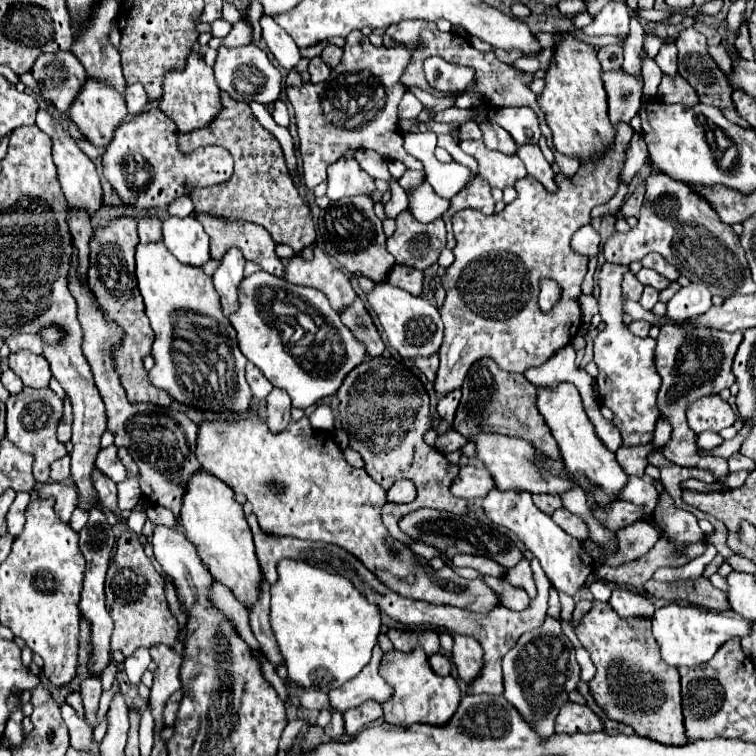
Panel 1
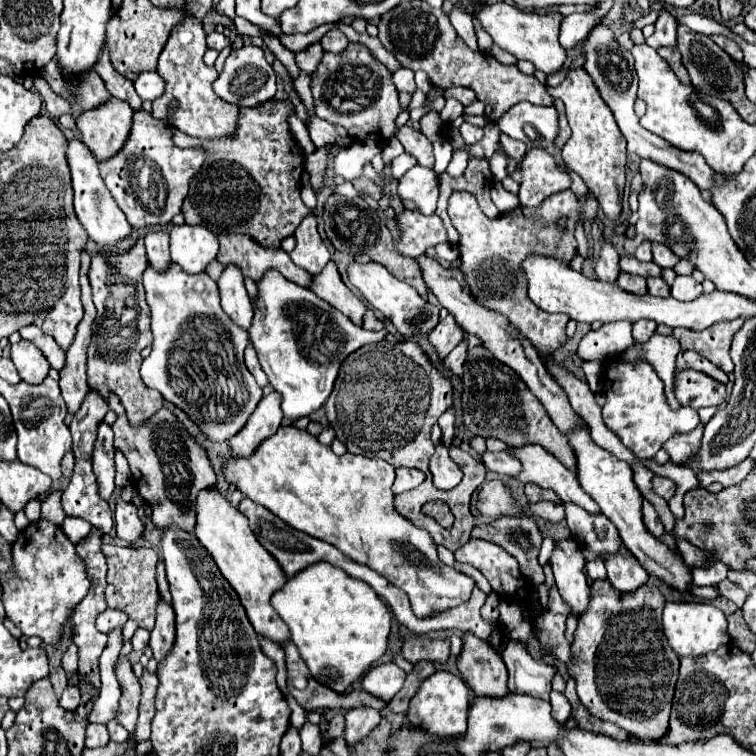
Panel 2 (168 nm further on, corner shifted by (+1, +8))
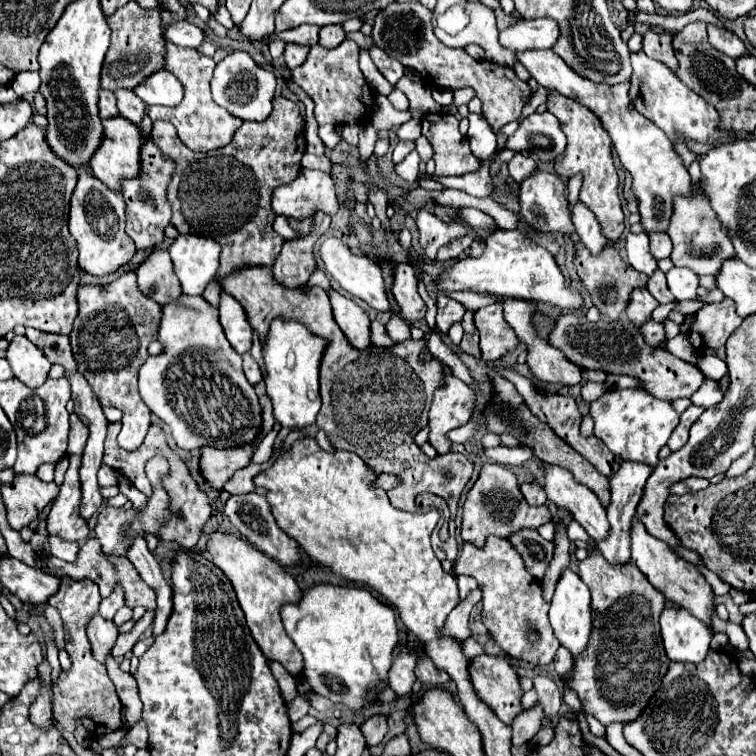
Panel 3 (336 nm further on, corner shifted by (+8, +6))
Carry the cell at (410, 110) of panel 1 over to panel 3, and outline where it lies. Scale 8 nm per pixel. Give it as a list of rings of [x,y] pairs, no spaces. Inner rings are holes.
[[[372,47],[372,49],[370,49],[370,57],[372,57],[374,65],[378,67],[378,71],[380,71],[392,85],[396,85],[400,77],[404,77],[404,71],[406,71],[404,65],[400,65],[396,59],[388,57],[382,49]]]

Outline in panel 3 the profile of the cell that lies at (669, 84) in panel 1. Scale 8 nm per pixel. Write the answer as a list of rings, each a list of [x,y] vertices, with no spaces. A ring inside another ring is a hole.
[[[646,31],[644,33],[644,43],[642,43],[642,51],[656,59],[656,61],[662,61],[666,67],[670,67],[672,71],[678,69],[678,61],[676,61],[676,55],[674,55],[674,49],[672,49],[672,33],[664,31],[664,33],[654,33],[654,31]]]

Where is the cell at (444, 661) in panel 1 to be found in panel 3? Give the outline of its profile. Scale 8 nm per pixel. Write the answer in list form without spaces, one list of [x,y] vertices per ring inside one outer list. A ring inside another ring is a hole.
[[[378,713],[378,715],[368,717],[368,721],[362,723],[362,731],[364,731],[364,737],[366,737],[368,745],[382,743],[382,739],[386,735],[386,715]]]

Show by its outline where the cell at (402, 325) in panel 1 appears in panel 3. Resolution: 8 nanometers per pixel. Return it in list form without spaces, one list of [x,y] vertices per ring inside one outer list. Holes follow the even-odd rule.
[[[330,237],[330,239],[326,239],[322,243],[320,257],[324,261],[326,271],[336,279],[336,281],[330,281],[332,288],[337,289],[339,293],[346,293],[366,301],[372,309],[376,309],[380,313],[392,313],[392,305],[390,305],[390,299],[388,299],[386,283],[382,279],[382,269],[372,257],[352,255],[348,245],[344,245],[340,239],[334,239],[334,237]]]

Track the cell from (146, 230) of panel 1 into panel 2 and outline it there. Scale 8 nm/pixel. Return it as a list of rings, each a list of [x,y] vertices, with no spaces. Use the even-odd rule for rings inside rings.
[[[165,231],[149,233],[145,235],[145,249],[147,249],[147,259],[149,265],[157,271],[165,271],[171,265],[171,255],[169,255],[169,235]]]

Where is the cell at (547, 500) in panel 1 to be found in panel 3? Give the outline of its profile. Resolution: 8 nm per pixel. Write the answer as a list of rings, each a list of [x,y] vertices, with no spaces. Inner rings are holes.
[[[524,483],[524,485],[520,485],[520,491],[522,491],[524,499],[526,499],[530,505],[544,505],[544,503],[546,503],[546,493],[544,493],[544,489],[540,489],[540,485],[536,485],[536,483]]]

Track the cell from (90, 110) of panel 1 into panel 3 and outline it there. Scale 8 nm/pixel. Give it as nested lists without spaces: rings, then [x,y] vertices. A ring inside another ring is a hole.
[[[112,117],[112,119],[104,119],[104,133],[102,133],[102,143],[96,149],[96,153],[90,159],[90,169],[92,173],[110,189],[120,191],[120,181],[126,177],[136,177],[138,175],[138,167],[140,167],[140,145],[142,145],[142,133],[140,129],[130,123],[124,117]]]

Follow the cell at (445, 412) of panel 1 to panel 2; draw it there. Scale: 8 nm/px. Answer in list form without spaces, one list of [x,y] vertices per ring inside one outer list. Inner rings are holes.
[[[461,341],[461,343],[445,357],[445,367],[447,367],[447,371],[453,373],[453,375],[463,375],[465,355],[467,355],[467,343]]]

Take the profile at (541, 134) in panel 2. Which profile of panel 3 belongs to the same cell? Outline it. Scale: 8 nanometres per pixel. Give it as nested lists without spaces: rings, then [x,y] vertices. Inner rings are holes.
[[[532,113],[524,117],[512,137],[506,141],[506,149],[526,151],[540,161],[556,159],[566,147],[566,137],[558,119],[552,113]]]

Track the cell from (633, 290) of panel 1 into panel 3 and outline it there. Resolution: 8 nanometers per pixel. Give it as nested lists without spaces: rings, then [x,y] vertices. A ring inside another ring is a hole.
[[[638,287],[632,291],[630,301],[626,305],[626,315],[634,325],[642,325],[650,319],[650,313],[658,307],[658,301],[648,293],[646,287]]]

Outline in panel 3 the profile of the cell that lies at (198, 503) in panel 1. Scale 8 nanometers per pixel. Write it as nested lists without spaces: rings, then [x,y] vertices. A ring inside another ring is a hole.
[[[216,529],[208,535],[206,541],[206,553],[210,555],[212,563],[224,571],[224,575],[230,579],[238,603],[246,615],[248,629],[262,649],[262,653],[268,659],[274,659],[286,667],[286,671],[294,677],[302,675],[302,655],[292,643],[292,639],[286,635],[282,619],[280,619],[280,605],[284,603],[296,603],[302,595],[300,587],[296,585],[294,577],[280,567],[276,561],[272,561],[268,555],[260,553],[256,547],[252,547],[248,541],[224,531]]]

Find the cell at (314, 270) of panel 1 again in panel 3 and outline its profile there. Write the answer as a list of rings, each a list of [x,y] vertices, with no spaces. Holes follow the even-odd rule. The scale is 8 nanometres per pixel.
[[[334,289],[328,291],[328,299],[332,303],[334,321],[344,331],[344,335],[352,341],[352,345],[356,349],[368,347],[370,345],[370,329],[368,329],[370,317],[368,317],[368,313],[360,305],[346,299],[344,295],[340,295]]]

